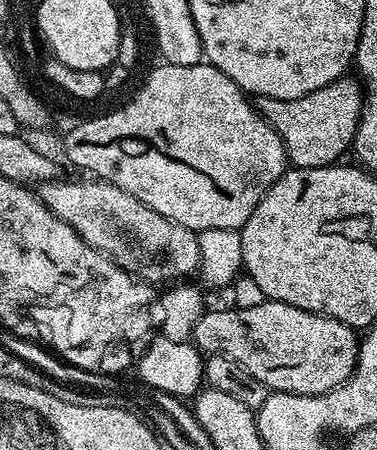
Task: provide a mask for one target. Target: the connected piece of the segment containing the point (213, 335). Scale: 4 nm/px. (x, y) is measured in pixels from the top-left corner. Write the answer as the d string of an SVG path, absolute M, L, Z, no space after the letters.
M265 299L258 306L243 309L228 306L215 312L203 311L194 327L192 343L203 354L232 358L252 378L260 378L270 392L319 396L339 388L354 373L360 340L355 329L336 318Z

